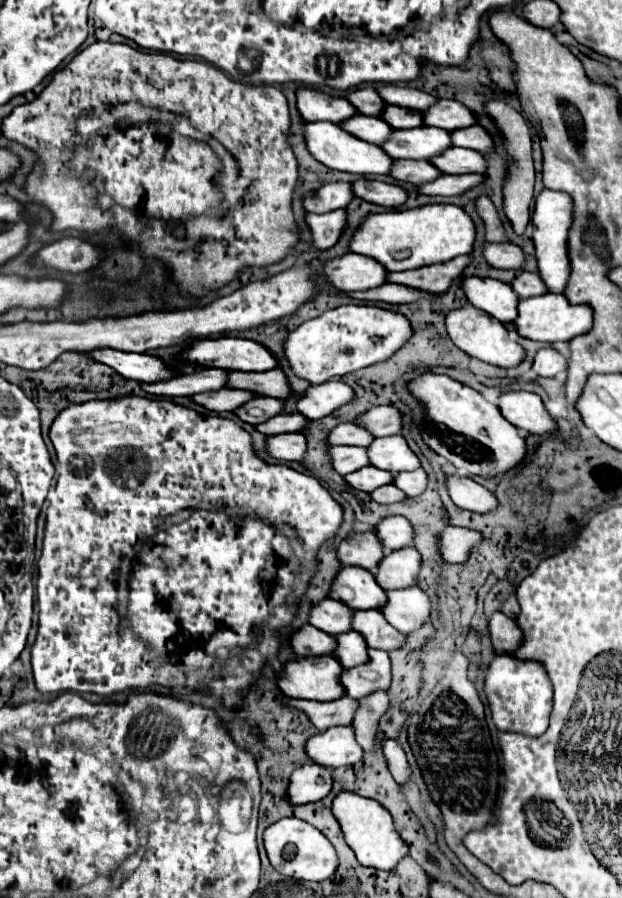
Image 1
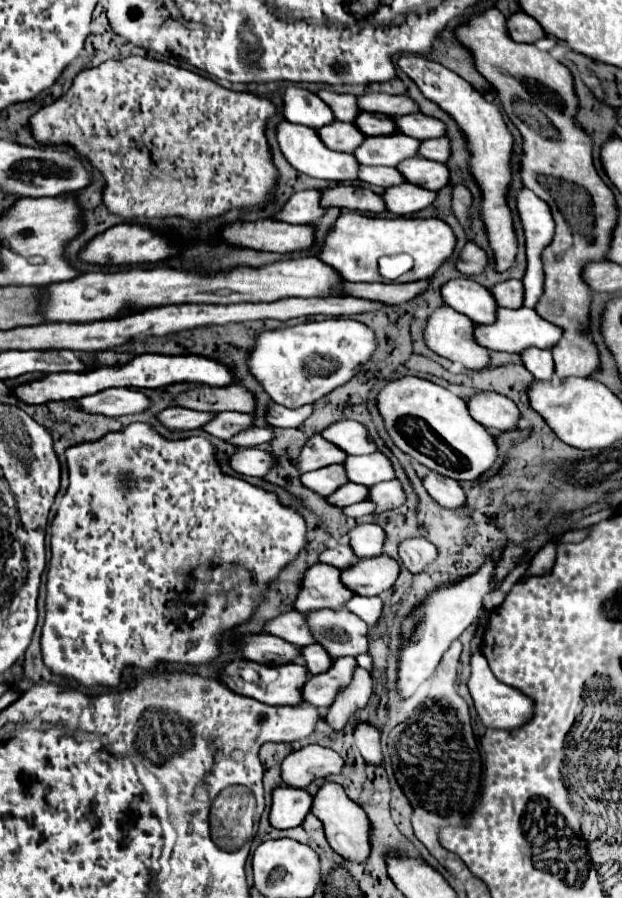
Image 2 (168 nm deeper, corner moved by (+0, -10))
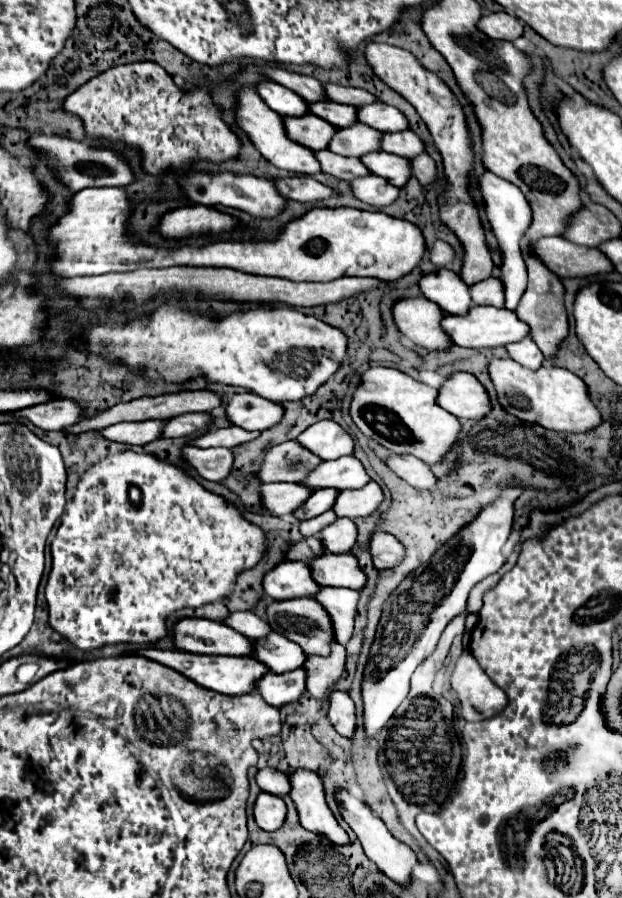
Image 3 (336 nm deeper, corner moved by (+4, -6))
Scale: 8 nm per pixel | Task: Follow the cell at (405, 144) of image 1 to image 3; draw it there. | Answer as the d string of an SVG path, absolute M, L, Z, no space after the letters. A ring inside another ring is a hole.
M353 124L353 128L337 130L337 136L329 142L329 150L341 156L365 156L369 152L381 150L383 132L369 128L367 124Z

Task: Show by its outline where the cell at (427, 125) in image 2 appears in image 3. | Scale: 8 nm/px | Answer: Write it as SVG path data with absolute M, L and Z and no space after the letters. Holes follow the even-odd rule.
M377 102L359 108L359 122L369 124L381 132L403 132L409 130L409 120L395 106Z

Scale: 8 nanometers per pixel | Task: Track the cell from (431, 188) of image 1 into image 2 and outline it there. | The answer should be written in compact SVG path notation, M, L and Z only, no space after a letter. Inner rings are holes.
M409 182L397 184L393 188L385 188L381 196L385 202L385 210L395 216L405 216L405 214L423 210L435 200L435 192L417 188L415 184L409 184Z

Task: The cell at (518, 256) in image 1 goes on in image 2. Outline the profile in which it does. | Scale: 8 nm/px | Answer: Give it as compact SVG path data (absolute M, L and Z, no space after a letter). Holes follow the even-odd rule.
M467 242L467 244L463 246L463 250L461 250L461 254L459 254L457 262L455 262L455 268L457 268L461 274L465 274L465 276L479 274L479 272L483 272L483 268L487 268L487 266L489 266L487 254L485 254L479 246L475 246L475 244L471 244L471 242Z

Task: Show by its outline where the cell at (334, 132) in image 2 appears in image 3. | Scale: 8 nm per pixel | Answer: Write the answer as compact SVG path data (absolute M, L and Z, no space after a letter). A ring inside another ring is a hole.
M313 114L299 116L299 118L287 116L283 120L285 120L285 130L289 132L289 136L293 136L293 140L297 140L299 144L305 144L307 148L313 148L315 152L327 150L331 138L337 132L333 124Z

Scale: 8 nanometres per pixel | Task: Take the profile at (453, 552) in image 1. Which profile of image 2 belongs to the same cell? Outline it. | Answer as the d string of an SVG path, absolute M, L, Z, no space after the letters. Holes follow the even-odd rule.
M409 538L399 544L399 564L411 574L421 572L429 562L437 558L437 548L425 538Z

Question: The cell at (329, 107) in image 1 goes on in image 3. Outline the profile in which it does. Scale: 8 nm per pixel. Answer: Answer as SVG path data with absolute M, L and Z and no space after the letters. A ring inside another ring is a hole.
M261 82L257 86L257 94L281 116L305 116L309 114L309 102L305 102L299 94L277 82Z

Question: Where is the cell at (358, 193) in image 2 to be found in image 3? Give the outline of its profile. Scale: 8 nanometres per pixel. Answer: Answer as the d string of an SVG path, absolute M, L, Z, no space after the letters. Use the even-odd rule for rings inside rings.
M293 176L293 178L277 178L275 180L277 188L281 190L281 194L285 194L285 198L289 200L297 200L297 202L321 202L325 198L331 196L339 196L337 190L317 182L313 176Z

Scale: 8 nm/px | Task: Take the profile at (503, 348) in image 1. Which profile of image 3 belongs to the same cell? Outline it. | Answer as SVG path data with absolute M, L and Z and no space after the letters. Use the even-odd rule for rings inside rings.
M423 296L405 298L393 306L393 314L401 334L407 336L415 346L437 352L455 346L453 340L445 336L445 330L441 328L445 312L441 312L441 308L435 302Z

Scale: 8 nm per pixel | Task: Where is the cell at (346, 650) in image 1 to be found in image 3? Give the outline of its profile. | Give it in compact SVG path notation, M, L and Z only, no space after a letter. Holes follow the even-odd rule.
M269 634L265 640L255 640L257 644L257 658L261 658L263 664L269 664L271 672L285 674L293 672L297 668L303 668L307 662L307 654L301 646L293 644L283 634Z

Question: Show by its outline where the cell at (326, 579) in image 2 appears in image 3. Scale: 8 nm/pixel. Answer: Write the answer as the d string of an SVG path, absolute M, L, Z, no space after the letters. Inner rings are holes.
M285 562L265 576L265 592L273 600L313 598L321 592L321 584L315 582L313 570L305 562Z

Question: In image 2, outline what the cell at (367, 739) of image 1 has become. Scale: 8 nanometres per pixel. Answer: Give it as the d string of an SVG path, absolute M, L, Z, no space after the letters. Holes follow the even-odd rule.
M357 666L353 670L353 680L349 682L349 686L341 688L341 692L337 692L333 704L329 706L327 724L335 732L343 730L343 726L349 720L349 716L357 708L363 708L367 704L369 696L371 696L371 676L369 676L369 672L365 668Z

